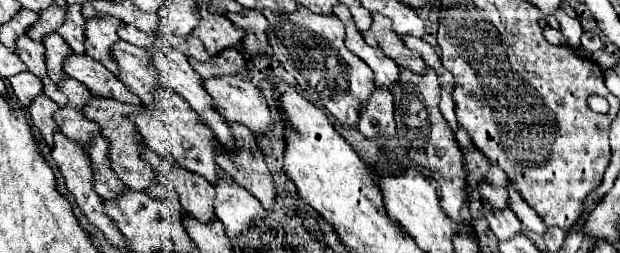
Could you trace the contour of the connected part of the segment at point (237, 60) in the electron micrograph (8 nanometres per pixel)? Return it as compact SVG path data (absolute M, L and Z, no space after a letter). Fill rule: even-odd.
M233 47L209 57L209 61L197 61L189 57L189 63L203 79L209 79L213 75L245 75L245 59Z

